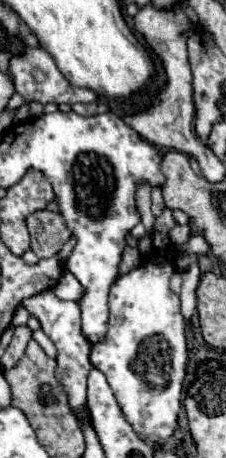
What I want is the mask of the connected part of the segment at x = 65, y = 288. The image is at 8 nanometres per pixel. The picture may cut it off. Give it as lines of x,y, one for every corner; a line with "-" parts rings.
68,269
62,273
62,279
58,281
58,285
56,285
52,291
54,291
54,295
58,295
60,299
70,299
70,301
78,301
80,295
82,295
80,283
74,279
74,275
70,275

